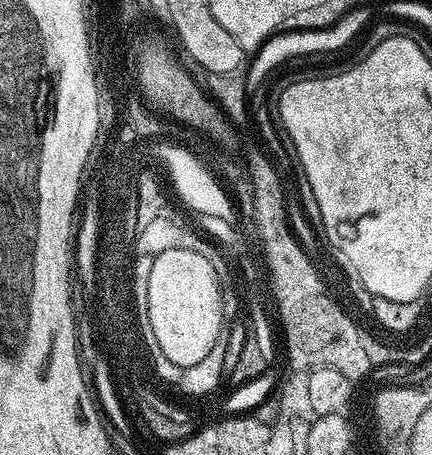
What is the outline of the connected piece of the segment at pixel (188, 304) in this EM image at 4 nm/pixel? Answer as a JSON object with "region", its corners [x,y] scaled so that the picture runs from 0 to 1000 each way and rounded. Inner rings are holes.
{"region":[[[389,547],[363,558],[347,591],[345,697],[366,758],[396,798],[447,807],[475,789],[523,714],[516,686],[495,666],[486,569],[426,547]]]}

